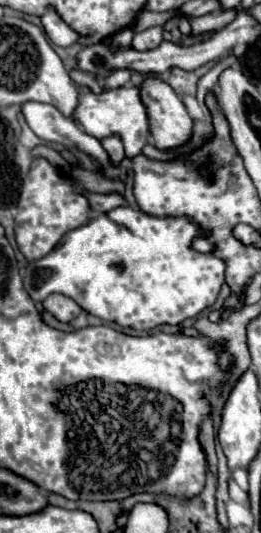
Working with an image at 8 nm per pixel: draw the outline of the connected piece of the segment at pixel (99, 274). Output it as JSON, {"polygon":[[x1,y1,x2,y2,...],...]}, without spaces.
{"polygon":[[117,207,69,231,49,255,31,261,25,269,23,285,33,301,43,301,51,293,61,293,71,297,87,313,121,327,145,331,161,325,181,325,185,319,193,319,203,309,213,307,225,283,227,263,213,251,199,253,191,247,193,239,201,235,207,237,211,231,189,217,153,217,135,207]]}

